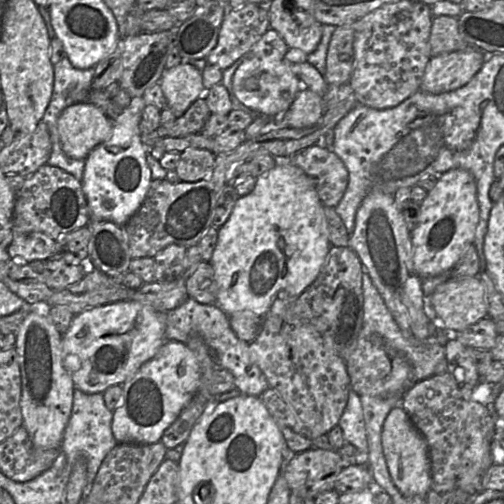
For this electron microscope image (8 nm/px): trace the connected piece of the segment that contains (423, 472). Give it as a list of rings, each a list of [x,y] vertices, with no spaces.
[[[400,405],[394,406],[385,418],[381,432],[381,442],[390,477],[397,489],[407,497],[426,496],[431,488],[431,465],[428,446],[424,437],[415,428]]]

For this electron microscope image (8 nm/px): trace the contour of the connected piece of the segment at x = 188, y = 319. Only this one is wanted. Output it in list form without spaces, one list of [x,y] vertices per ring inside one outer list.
[[[188,297],[180,306],[166,313],[165,339],[184,344],[192,335],[200,336],[217,354],[219,367],[232,373],[235,387],[241,393],[259,396],[270,386],[260,368],[251,360],[249,343],[240,340],[230,327],[229,316],[217,304],[201,304]]]

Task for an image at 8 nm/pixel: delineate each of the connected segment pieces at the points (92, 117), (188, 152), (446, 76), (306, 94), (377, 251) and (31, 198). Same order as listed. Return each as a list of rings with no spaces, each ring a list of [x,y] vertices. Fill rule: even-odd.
[[[76,103],[65,108],[57,121],[61,149],[69,158],[86,159],[90,151],[111,136],[111,120],[95,105]]]
[[[187,148],[180,154],[176,173],[183,182],[198,182],[213,171],[216,155],[206,149]]]
[[[468,46],[463,50],[444,52],[431,57],[426,65],[419,90],[431,94],[440,94],[464,86],[481,69],[486,60],[486,56],[488,55],[483,51],[473,46]]]
[[[304,88],[297,94],[291,106],[282,114],[284,127],[305,129],[318,123],[325,111],[323,96]]]
[[[371,190],[356,212],[349,247],[358,255],[403,333],[409,338],[424,340],[436,335],[436,327],[425,312],[422,278],[414,269],[410,231],[393,194]]]
[[[47,164],[41,166],[25,178],[15,194],[13,232],[41,232],[56,242],[67,233],[87,227],[89,222],[90,213],[81,182],[58,167]]]

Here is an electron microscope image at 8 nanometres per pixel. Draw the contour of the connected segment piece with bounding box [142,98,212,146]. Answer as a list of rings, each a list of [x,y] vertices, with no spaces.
[[[198,98],[182,116],[176,118],[171,126],[160,125],[153,132],[142,132],[142,142],[152,146],[156,139],[164,137],[178,138],[190,134],[199,134],[211,114],[206,100]]]

